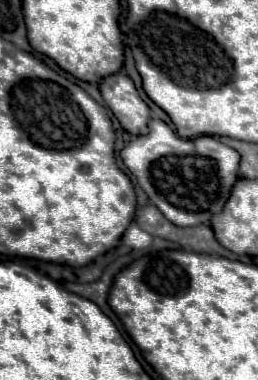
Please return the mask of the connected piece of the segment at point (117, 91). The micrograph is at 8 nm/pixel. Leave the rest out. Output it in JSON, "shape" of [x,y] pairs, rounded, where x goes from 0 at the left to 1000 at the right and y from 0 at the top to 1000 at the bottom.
{"shape":[[[481,189],[411,200],[388,216],[388,242],[395,242],[403,268],[442,295],[442,305],[457,311],[457,321],[473,326],[488,347],[566,353],[574,316],[581,316],[581,284],[535,253],[519,216]]]}

